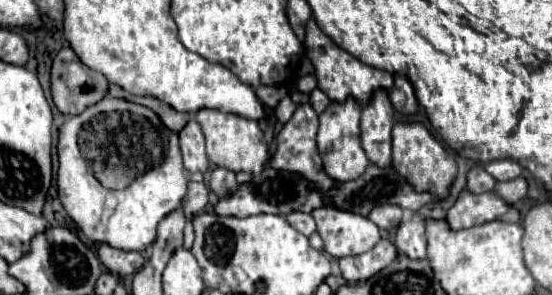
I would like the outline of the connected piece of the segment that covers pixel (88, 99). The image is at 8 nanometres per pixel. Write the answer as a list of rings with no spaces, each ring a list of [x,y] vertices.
[[[73,51],[63,55],[55,55],[51,67],[53,103],[63,115],[79,115],[107,95],[109,81],[101,73],[85,67]]]

